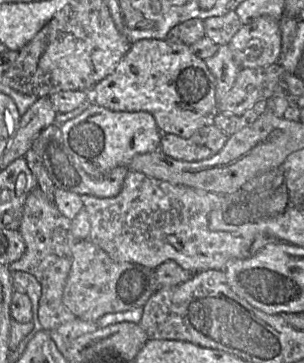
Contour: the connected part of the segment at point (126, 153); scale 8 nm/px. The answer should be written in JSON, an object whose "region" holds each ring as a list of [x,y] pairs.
{"region":[[[90,104],[81,114],[62,123],[60,130],[66,152],[86,173],[95,178],[101,178],[118,167],[127,167],[135,155],[158,151],[163,135],[155,118],[148,112],[113,111],[96,104]]]}

